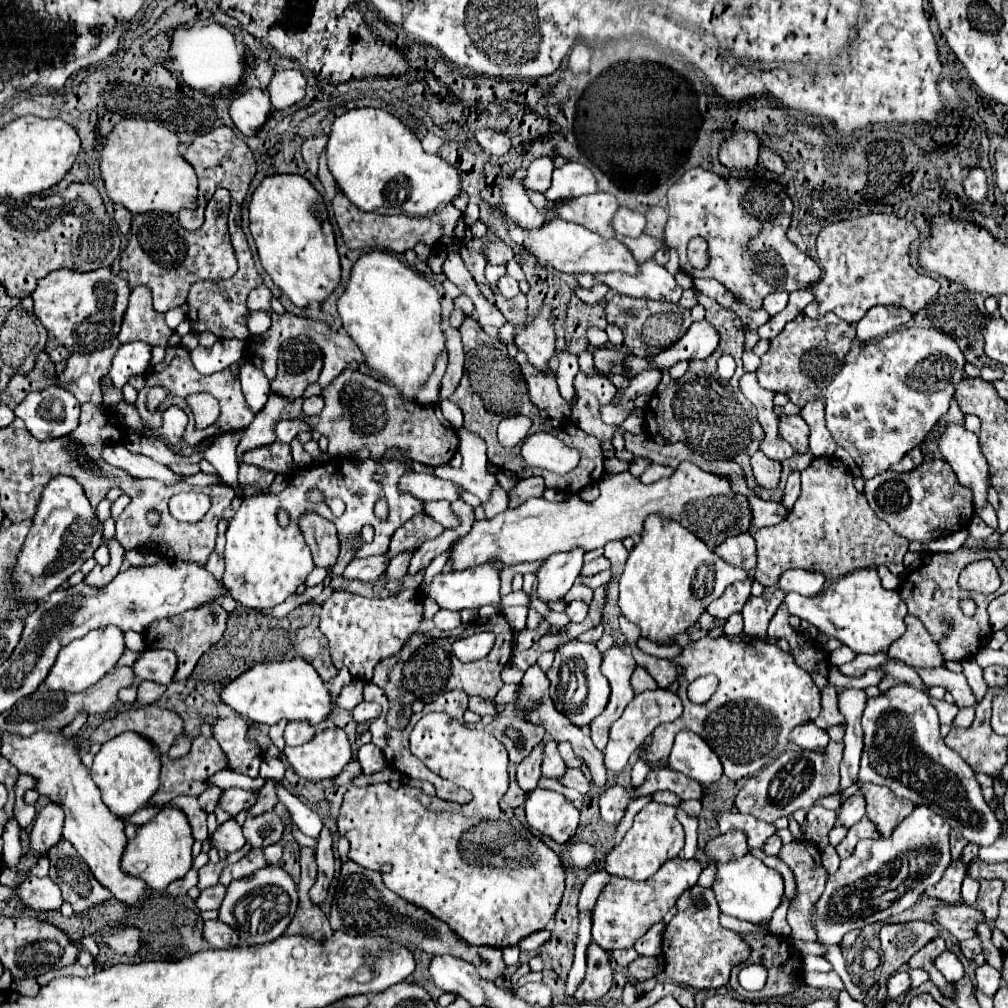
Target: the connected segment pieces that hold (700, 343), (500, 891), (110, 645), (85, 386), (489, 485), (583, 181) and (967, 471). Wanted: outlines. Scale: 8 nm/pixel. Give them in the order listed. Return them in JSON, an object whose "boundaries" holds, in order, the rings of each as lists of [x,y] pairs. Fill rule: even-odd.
{"boundaries":[[[[695,321],[691,329],[671,349],[655,357],[645,357],[653,367],[673,367],[679,361],[707,359],[719,345],[719,333],[707,321]]],[[[445,713],[421,717],[409,739],[411,751],[435,765],[473,767],[479,773],[479,763],[485,757],[485,795],[460,805],[431,797],[415,787],[393,789],[387,783],[367,787],[351,785],[337,819],[339,835],[351,843],[349,859],[373,871],[391,865],[389,873],[381,873],[383,883],[399,897],[451,925],[471,945],[517,945],[523,937],[545,929],[561,903],[565,887],[563,867],[559,855],[531,835],[515,817],[499,817],[501,809],[497,803],[509,785],[505,747],[493,735],[469,729]],[[431,741],[459,741],[459,749],[441,751]],[[461,745],[475,745],[475,755],[473,751],[461,749]],[[471,831],[473,837],[463,837]]],[[[103,627],[103,629],[89,631],[85,637],[71,641],[67,647],[63,647],[59,651],[59,657],[57,657],[53,669],[49,671],[45,685],[51,691],[81,693],[81,691],[89,689],[91,685],[95,685],[105,673],[109,673],[115,667],[123,649],[125,649],[123,633],[117,627]]],[[[107,347],[87,355],[71,355],[65,363],[65,369],[57,377],[59,387],[71,391],[79,403],[91,401],[99,405],[103,401],[99,381],[109,373],[111,357],[115,351],[117,347]]],[[[459,429],[459,453],[463,455],[463,465],[459,469],[453,469],[451,465],[435,467],[433,473],[441,479],[451,479],[469,493],[477,495],[483,503],[489,501],[493,489],[499,485],[495,475],[489,475],[485,471],[485,443],[483,439],[475,437],[467,429]]],[[[565,163],[553,171],[553,183],[545,191],[545,199],[559,207],[563,201],[597,193],[597,179],[583,163]]],[[[951,423],[939,437],[939,449],[943,459],[953,467],[959,481],[973,491],[975,507],[981,509],[983,505],[989,505],[987,493],[991,487],[991,477],[977,435],[967,431],[963,425]]]]}

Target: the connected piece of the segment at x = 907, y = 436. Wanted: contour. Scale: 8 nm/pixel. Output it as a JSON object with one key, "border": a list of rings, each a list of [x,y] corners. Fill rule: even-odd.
{"border":[[[909,327],[867,343],[859,357],[847,363],[825,391],[825,419],[835,443],[843,447],[859,465],[861,475],[871,479],[897,463],[907,451],[917,447],[931,427],[949,411],[955,385],[965,379],[965,355],[957,341],[937,329]]]}

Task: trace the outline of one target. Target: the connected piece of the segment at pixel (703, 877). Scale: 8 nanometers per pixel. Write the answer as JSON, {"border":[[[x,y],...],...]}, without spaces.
{"border":[[[711,863],[708,867],[706,867],[702,871],[697,881],[697,884],[705,888],[712,887],[713,882],[715,880],[715,875],[716,875],[716,864]]]}

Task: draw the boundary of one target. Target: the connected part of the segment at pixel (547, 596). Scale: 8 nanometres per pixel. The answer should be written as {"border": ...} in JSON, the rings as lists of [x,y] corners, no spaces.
{"border":[[[583,549],[551,555],[537,573],[537,597],[543,603],[561,601],[573,587],[583,565]]]}

